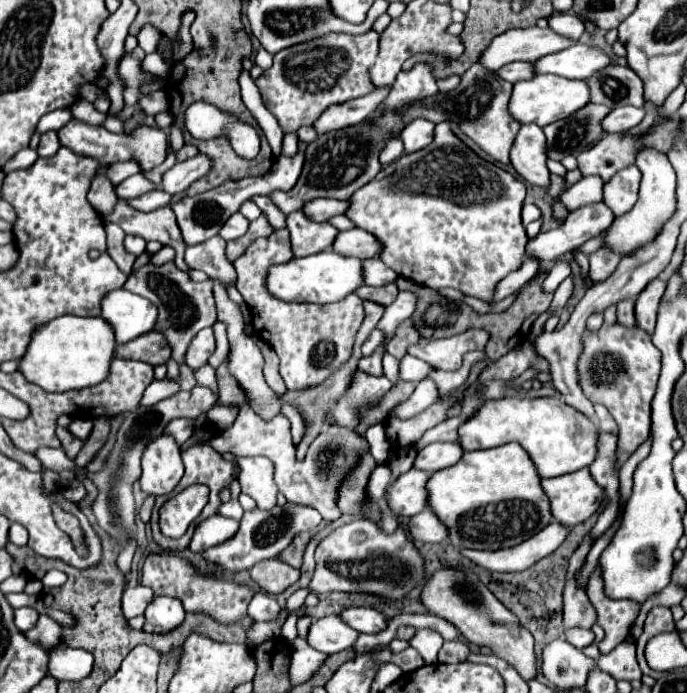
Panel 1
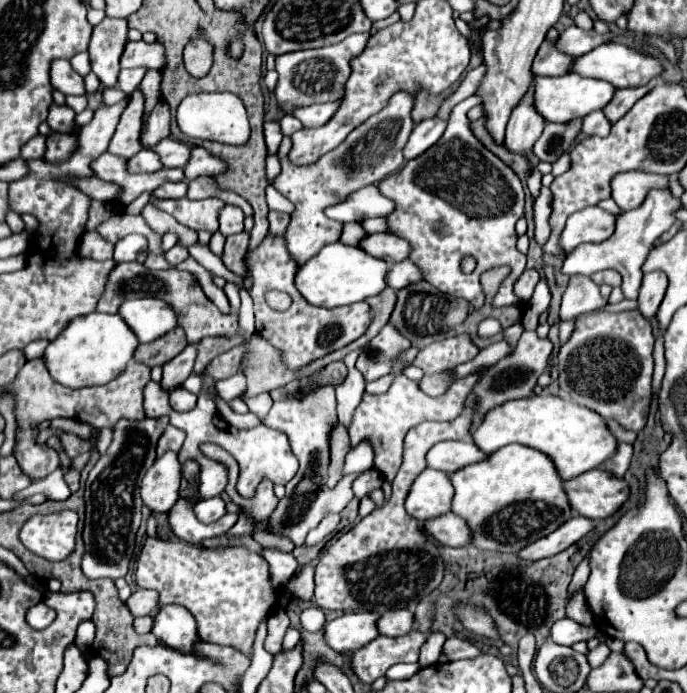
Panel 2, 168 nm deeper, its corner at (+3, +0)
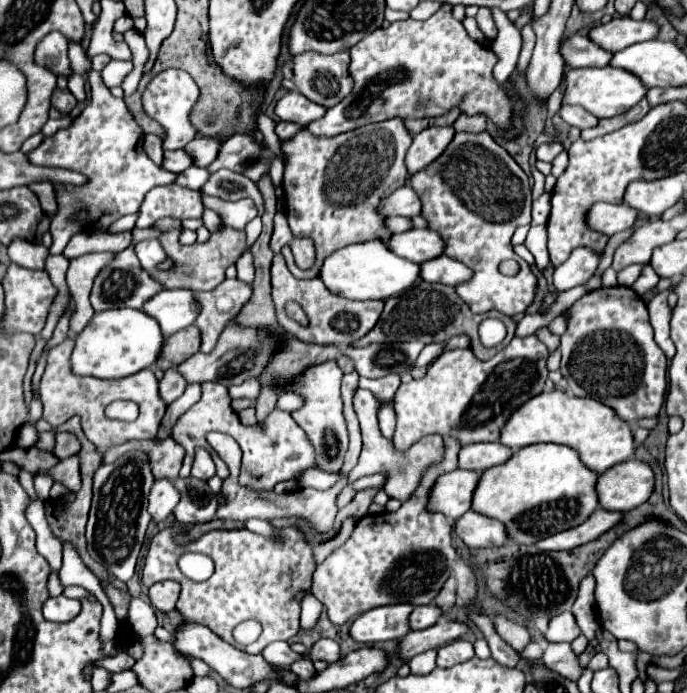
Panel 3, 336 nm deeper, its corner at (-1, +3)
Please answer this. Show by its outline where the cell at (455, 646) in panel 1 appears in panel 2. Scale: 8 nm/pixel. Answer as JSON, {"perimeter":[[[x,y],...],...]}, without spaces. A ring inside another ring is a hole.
{"perimeter":[[[449,636],[445,646],[443,646],[443,654],[447,656],[447,660],[461,660],[461,658],[473,658],[477,656],[481,650],[469,642],[467,638],[459,638],[459,636]]]}

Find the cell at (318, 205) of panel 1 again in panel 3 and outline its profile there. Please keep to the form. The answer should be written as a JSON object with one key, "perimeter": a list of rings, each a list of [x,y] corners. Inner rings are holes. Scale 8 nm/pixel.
{"perimeter":[[[405,185],[405,187],[397,189],[395,193],[391,193],[389,197],[385,197],[379,211],[385,217],[391,217],[391,215],[415,217],[421,213],[421,201],[419,201],[417,193],[409,185]]]}

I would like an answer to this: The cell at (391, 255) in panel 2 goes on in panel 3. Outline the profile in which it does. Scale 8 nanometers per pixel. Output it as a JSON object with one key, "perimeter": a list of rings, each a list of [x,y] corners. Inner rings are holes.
{"perimeter":[[[411,229],[405,233],[397,233],[385,243],[395,255],[409,259],[413,263],[431,261],[443,255],[443,249],[445,249],[443,239],[433,229]]]}

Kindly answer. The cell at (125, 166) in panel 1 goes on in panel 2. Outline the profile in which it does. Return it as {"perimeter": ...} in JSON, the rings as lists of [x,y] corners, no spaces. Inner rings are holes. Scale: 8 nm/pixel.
{"perimeter":[[[145,148],[139,154],[135,154],[133,158],[127,160],[127,170],[137,172],[137,174],[155,172],[155,170],[161,170],[161,168],[163,166],[159,162],[159,156],[155,152],[151,152],[151,150],[145,150]]]}

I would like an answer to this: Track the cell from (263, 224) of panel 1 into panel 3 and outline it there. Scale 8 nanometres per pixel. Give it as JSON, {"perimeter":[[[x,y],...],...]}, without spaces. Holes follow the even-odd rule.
{"perimeter":[[[221,227],[219,231],[211,233],[211,237],[205,243],[193,243],[193,245],[181,245],[179,241],[171,239],[171,233],[165,233],[161,239],[161,245],[171,259],[173,267],[165,271],[153,271],[151,277],[159,281],[165,289],[177,289],[177,287],[189,287],[193,291],[211,291],[215,289],[223,279],[225,279],[225,269],[229,265],[235,265],[235,261],[245,253],[247,241],[245,241],[245,231],[237,229],[227,229]]]}

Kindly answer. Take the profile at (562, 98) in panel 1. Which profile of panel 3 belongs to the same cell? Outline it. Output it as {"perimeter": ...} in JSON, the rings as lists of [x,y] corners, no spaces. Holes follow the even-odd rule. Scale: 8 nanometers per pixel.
{"perimeter":[[[617,67],[571,69],[565,79],[567,79],[567,89],[565,89],[563,103],[581,105],[599,119],[601,117],[615,117],[619,113],[625,113],[627,109],[637,105],[649,91],[649,87],[643,85],[643,81],[639,81],[639,77],[635,77],[633,73],[627,73],[623,69],[617,69]]]}

